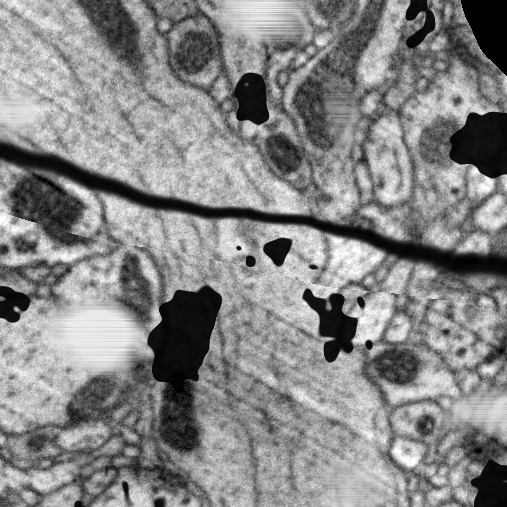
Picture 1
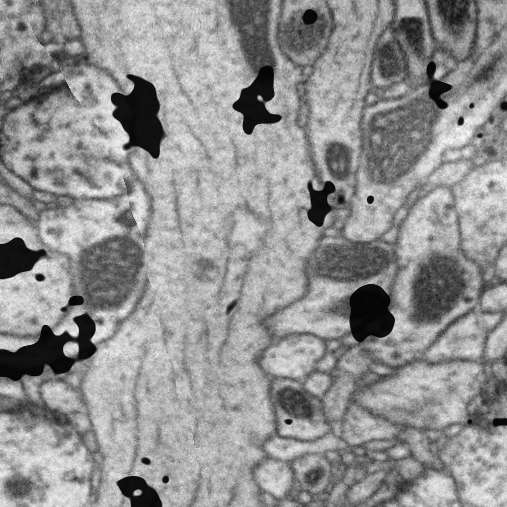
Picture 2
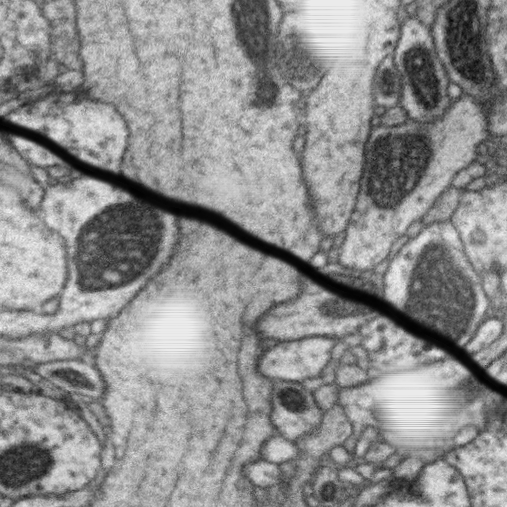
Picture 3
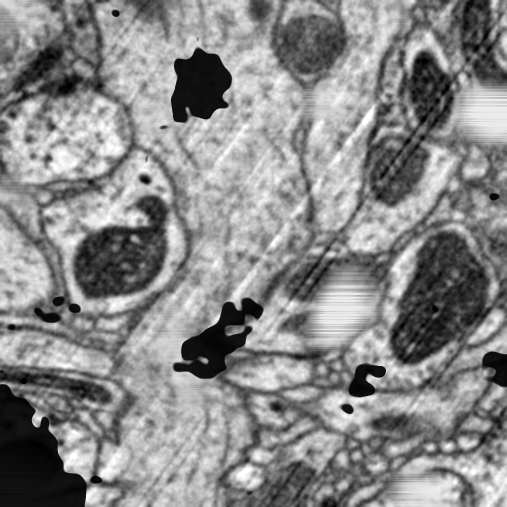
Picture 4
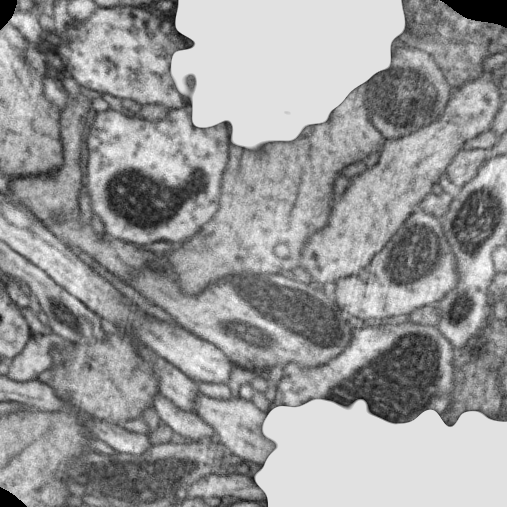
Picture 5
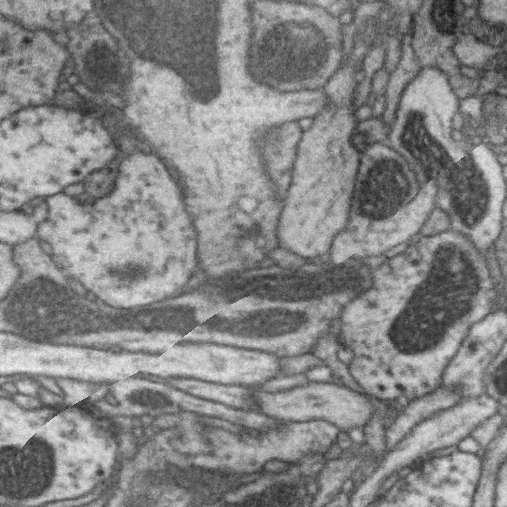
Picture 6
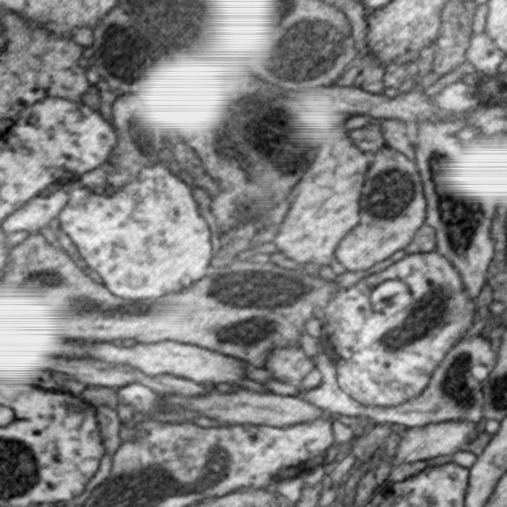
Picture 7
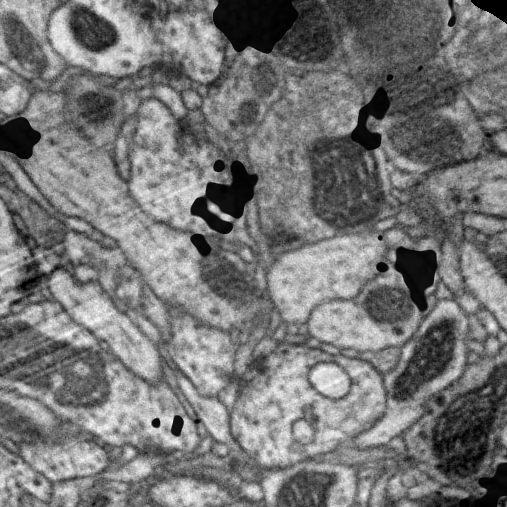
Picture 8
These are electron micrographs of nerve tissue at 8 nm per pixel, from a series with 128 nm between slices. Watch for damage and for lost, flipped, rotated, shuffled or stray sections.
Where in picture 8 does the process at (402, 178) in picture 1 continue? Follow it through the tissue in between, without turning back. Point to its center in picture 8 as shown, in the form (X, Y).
(275, 399)

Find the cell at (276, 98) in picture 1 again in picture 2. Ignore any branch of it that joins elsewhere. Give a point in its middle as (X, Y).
(390, 67)

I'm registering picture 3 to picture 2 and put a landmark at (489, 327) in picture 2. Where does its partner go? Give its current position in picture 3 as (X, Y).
(485, 357)

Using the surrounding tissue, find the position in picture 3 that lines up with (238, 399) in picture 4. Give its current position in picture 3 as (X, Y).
(243, 390)

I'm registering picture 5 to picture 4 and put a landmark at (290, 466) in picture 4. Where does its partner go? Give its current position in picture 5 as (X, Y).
(179, 456)

